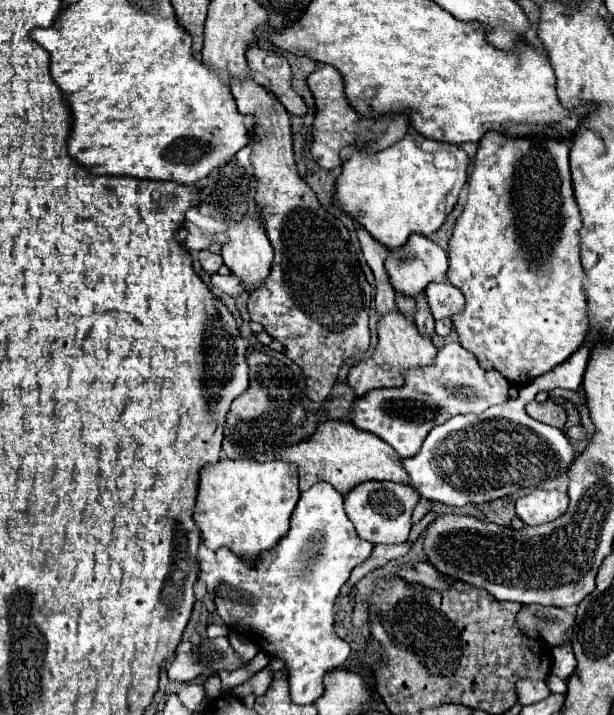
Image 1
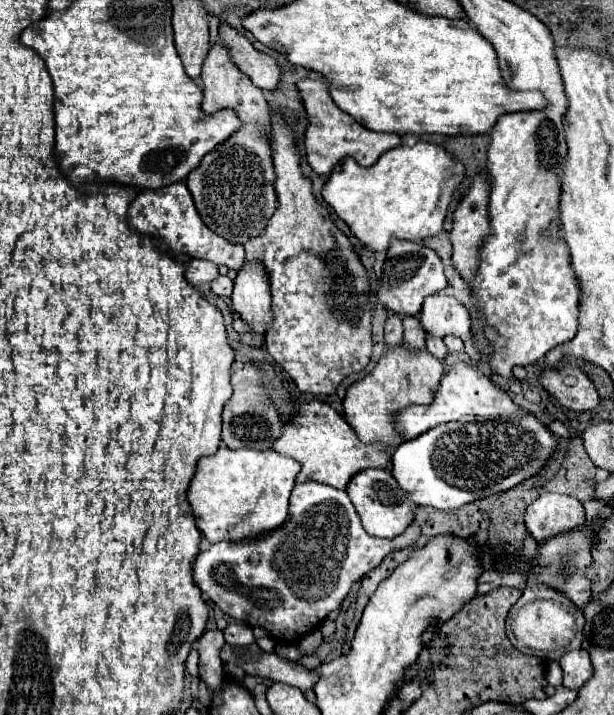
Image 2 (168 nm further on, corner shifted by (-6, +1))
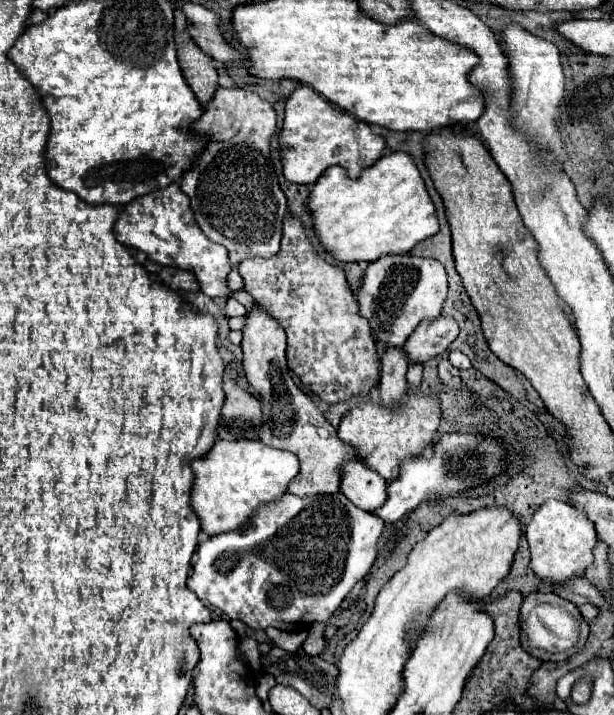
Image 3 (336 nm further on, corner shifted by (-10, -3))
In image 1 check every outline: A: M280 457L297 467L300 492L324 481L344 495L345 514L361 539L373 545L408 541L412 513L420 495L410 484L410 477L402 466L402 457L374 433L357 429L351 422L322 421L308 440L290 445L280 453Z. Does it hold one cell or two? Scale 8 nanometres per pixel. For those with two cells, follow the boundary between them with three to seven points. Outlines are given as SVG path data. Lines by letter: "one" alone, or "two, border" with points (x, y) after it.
A: two, border (410, 485), (390, 480), (366, 480), (357, 484), (344, 495)

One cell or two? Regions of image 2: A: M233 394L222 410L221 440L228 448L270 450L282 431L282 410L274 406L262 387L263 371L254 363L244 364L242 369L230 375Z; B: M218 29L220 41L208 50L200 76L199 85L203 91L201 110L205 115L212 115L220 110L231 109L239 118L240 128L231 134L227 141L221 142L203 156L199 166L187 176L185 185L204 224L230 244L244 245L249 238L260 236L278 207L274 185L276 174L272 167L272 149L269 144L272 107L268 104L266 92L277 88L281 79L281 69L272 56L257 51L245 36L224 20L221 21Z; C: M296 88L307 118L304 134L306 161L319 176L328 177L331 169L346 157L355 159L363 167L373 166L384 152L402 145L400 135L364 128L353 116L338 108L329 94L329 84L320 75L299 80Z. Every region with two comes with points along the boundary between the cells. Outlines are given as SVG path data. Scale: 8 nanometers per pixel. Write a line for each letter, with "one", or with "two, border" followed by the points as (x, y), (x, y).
A: one
B: two, border (220, 39), (230, 59), (256, 87), (259, 87), (265, 93)
C: one

